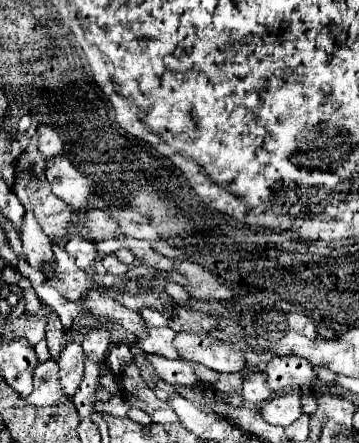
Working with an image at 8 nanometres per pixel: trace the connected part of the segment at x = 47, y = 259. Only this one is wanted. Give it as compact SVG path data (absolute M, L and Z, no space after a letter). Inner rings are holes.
M26 212L26 216L24 216L20 240L24 244L24 252L26 252L30 266L34 266L38 270L42 270L46 264L50 264L52 268L56 266L56 256L52 252L52 240L42 232L42 228L36 222L32 212Z

